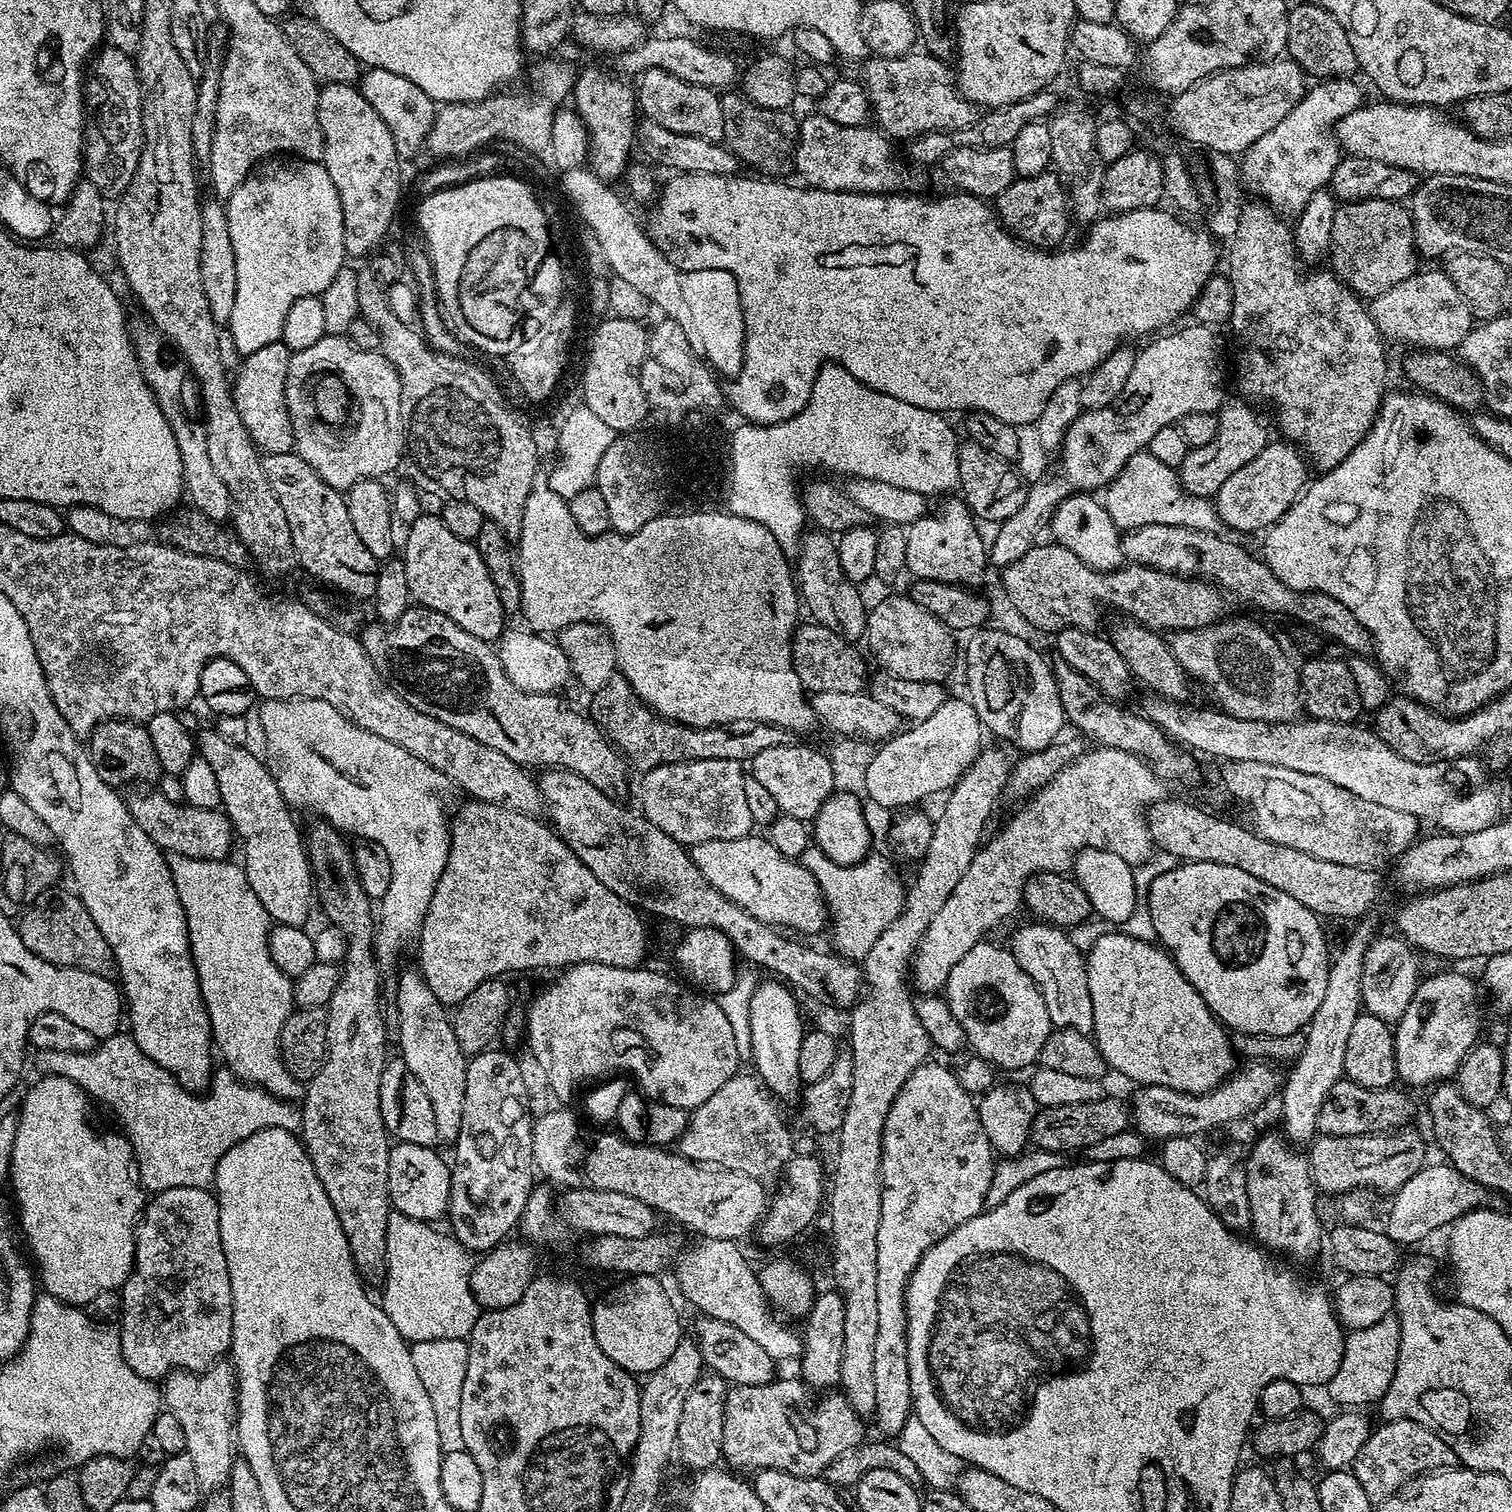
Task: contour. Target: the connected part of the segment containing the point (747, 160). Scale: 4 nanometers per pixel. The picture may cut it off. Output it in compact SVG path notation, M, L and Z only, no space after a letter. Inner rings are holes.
M728 90L723 93L723 95L720 96L720 105L722 106L722 114L724 115L724 138L723 138L723 145L725 148L728 148L731 150L734 155L736 155L737 161L741 165L744 164L748 168L753 168L748 169L751 170L753 173L759 174L761 177L764 178L780 178L783 177L783 172L784 172L784 163L791 161L794 156L794 149L796 147L796 134L798 131L798 120L797 117L792 117L791 115L793 114L791 111L788 110L770 110L769 108L763 108L762 106L758 106L757 104L750 104L748 103L748 100L745 99L745 97L736 90Z

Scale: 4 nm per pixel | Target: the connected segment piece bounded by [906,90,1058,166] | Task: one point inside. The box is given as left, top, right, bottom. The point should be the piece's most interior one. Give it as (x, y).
(997, 127)

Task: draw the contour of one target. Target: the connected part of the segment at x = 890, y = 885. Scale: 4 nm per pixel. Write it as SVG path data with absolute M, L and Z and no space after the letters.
M809 846L799 856L800 864L814 876L814 882L818 882L824 895L830 932L832 928L831 951L853 962L863 961L864 956L870 954L870 946L878 942L882 930L886 930L904 908L905 885L900 885L899 874L885 856L869 854L856 864L839 864L834 858L826 858L826 854L815 846Z

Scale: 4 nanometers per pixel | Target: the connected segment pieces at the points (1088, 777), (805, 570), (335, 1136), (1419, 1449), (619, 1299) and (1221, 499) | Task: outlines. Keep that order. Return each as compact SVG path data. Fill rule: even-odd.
M1089 747L1077 760L1072 760L1062 770L1058 770L1058 774L1048 784L1041 784L1030 798L1024 800L1025 804L1005 822L1004 829L992 841L989 839L977 848L966 874L962 874L950 898L942 902L942 910L938 910L930 926L926 926L926 934L920 939L910 965L910 980L915 991L920 994L943 993L950 978L950 970L954 970L954 966L958 966L958 962L962 962L962 958L966 958L966 954L970 954L970 950L974 950L974 946L987 937L984 935L991 928L998 927L1003 920L1021 911L1024 884L1035 872L1067 873L1073 867L1075 857L1084 848L1110 851L1133 866L1143 864L1154 852L1146 813L1155 800L1165 799L1164 788L1165 781L1141 756L1117 748Z
M805 531L796 558L794 579L798 595L806 605L806 612L812 615L809 617L815 623L834 630L834 634L838 634L844 640L859 641L867 630L869 609L864 606L858 585L850 578L846 578L846 574L842 574L842 562L838 562L836 553L836 540L826 532Z
M327 822L319 823L306 832L308 864L312 868L314 896L318 901L319 911L321 908L325 918L328 919L325 921L331 927L342 930L346 938L346 954L340 969L340 981L330 1002L326 1005L328 1059L324 1061L318 1074L314 1074L314 1078L307 1081L300 1108L298 1132L314 1166L314 1174L318 1174L318 1182L322 1182L326 1198L330 1198L330 1206L334 1206L334 1214L338 1214L338 1222L346 1234L352 1261L361 1280L380 1282L388 1275L386 1226L388 1214L393 1211L393 1206L390 1198L390 1158L388 1157L390 1137L388 1131L384 1129L380 1109L380 1083L386 1055L384 1056L384 1020L380 1017L380 972L376 969L378 957L374 951L374 904L360 885L359 874L353 860L354 852L352 848L348 849L349 841L345 839L340 829L332 827Z
M1392 1418L1387 1422L1389 1424L1381 1428L1379 1425L1373 1430L1362 1450L1358 1450L1354 1465L1358 1482L1362 1482L1362 1490L1366 1490L1366 1498L1370 1498L1373 1505L1397 1495L1417 1478L1441 1468L1451 1468L1457 1463L1454 1450L1450 1450L1450 1446L1442 1442L1438 1434L1426 1430L1426 1426L1407 1418Z
M638 1275L627 1277L612 1292L595 1301L592 1309L592 1329L596 1345L612 1362L635 1376L648 1376L674 1354L678 1342L684 1338L678 1310L662 1280L657 1276Z
M1269 442L1254 458L1254 462L1246 462L1242 470L1234 470L1214 497L1216 512L1225 529L1233 528L1236 532L1263 533L1272 527L1277 520L1292 509L1309 483L1310 464L1303 452L1291 442Z

